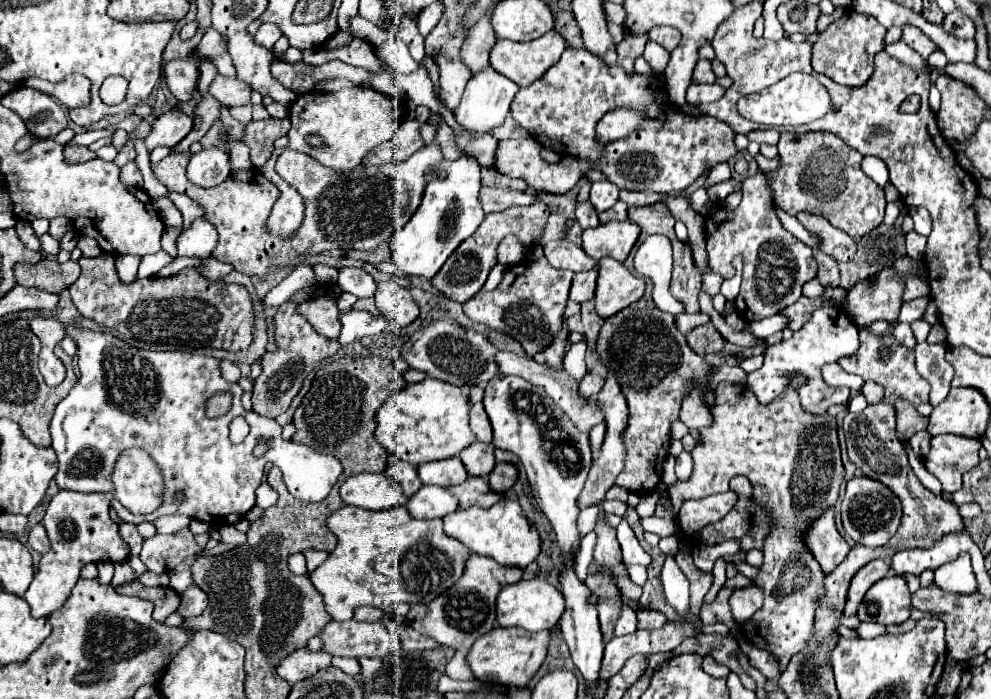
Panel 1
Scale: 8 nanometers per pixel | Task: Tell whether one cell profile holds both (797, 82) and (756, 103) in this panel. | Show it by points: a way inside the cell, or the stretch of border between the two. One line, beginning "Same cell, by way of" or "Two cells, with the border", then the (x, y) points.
Same cell, by way of (781, 102)

